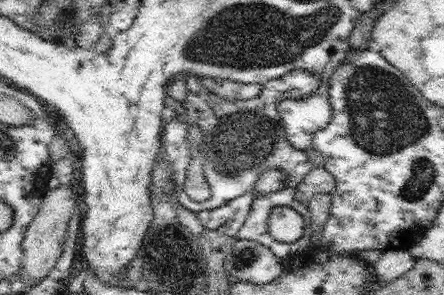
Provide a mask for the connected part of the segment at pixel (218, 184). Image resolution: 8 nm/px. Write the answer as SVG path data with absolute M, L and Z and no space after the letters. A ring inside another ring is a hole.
M295 69L276 79L268 80L261 92L252 99L229 101L213 94L202 85L202 78L189 74L186 77L188 95L181 102L185 113L176 114L173 121L163 124L162 154L171 163L176 184L176 201L191 211L202 211L225 206L230 200L251 195L251 206L243 226L236 238L252 240L267 246L277 258L283 259L297 255L311 248L312 232L314 228L308 209L308 203L297 200L296 188L301 184L304 176L314 167L304 150L295 148L286 137L283 121L277 112L281 100L303 100L309 98L319 86L322 78L314 72L305 69ZM190 124L199 125L204 136L202 151L206 154L204 175L210 186L210 197L203 202L188 198L184 189L186 172L191 160L190 144L187 140L187 129ZM268 168L280 168L288 172L288 184L283 190L276 190L271 194L260 194L254 190L257 180ZM276 206L290 206L304 218L304 233L297 244L283 243L275 240L268 231L268 218L271 209Z

